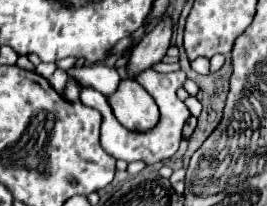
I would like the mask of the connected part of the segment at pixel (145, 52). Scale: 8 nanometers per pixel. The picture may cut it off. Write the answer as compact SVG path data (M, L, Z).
M164 16L144 38L142 42L132 48L132 54L130 54L130 64L128 64L128 72L130 76L138 74L138 70L146 70L150 68L152 64L160 62L170 46L170 38L172 38L172 18Z

